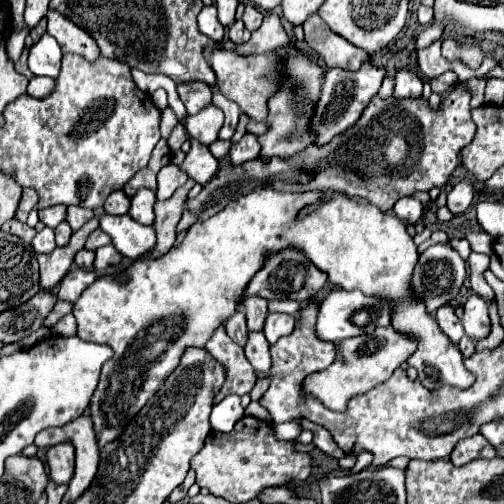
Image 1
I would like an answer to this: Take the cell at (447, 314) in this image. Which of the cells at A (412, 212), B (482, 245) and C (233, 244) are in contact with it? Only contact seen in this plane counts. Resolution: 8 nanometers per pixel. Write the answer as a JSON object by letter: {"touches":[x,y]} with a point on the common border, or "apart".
{"A":"apart","B":"apart","C":{"touches":[443,332]}}

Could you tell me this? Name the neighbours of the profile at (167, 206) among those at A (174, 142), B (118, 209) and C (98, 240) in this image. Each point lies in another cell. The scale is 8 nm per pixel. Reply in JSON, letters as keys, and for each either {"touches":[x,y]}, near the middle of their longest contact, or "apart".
{"A":"apart","B":"apart","C":"apart"}

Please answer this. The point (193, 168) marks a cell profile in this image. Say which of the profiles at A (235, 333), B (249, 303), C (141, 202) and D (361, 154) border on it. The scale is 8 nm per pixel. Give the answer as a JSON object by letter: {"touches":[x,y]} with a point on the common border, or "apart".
{"A":"apart","B":"apart","C":"apart","D":{"touches":[213,176]}}

